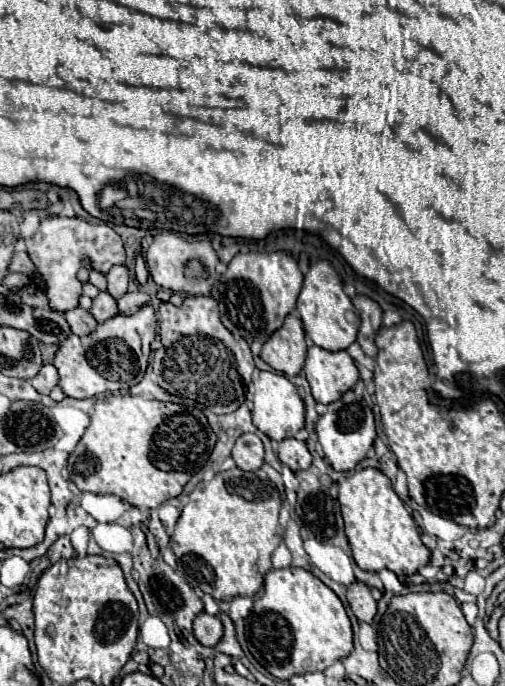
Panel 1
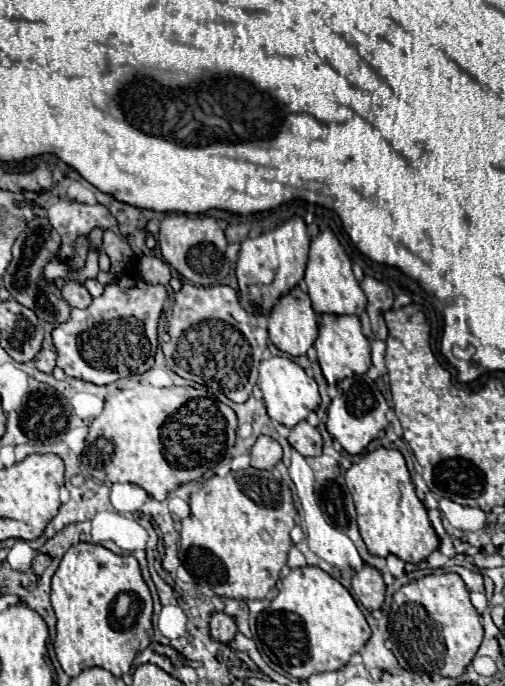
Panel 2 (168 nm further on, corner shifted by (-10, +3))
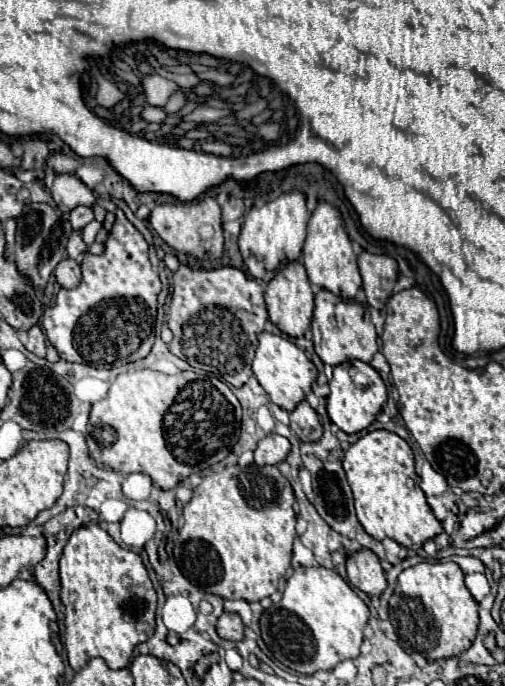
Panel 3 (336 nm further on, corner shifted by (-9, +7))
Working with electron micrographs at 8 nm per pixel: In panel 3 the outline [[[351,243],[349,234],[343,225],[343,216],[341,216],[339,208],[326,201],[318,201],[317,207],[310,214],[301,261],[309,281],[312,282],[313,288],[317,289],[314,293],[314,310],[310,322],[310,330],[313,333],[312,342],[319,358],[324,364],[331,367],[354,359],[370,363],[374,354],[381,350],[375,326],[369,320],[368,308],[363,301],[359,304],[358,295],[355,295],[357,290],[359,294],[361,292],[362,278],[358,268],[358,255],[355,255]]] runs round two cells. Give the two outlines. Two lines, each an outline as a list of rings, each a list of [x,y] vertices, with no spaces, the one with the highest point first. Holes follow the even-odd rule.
[[[318,201],[317,207],[310,214],[301,255],[303,267],[313,288],[329,290],[344,300],[358,298],[355,294],[357,290],[359,294],[361,292],[362,278],[358,268],[358,255],[355,255],[351,243],[339,208],[326,201]]]
[[[317,289],[314,293],[314,310],[310,330],[315,352],[324,364],[338,366],[349,360],[362,360],[370,363],[374,354],[381,350],[375,326],[369,320],[368,308],[359,299],[344,300],[333,292]]]

